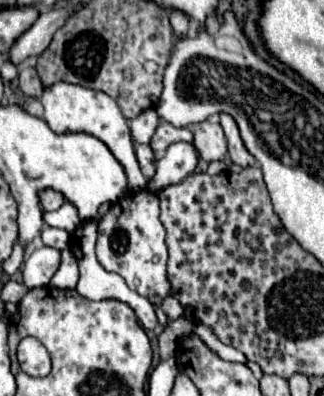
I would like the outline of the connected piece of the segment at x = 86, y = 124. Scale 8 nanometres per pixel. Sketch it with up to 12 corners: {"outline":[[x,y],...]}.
{"outline":[[54,83],[40,97],[54,133],[90,133],[148,185],[126,119],[102,91]]}

